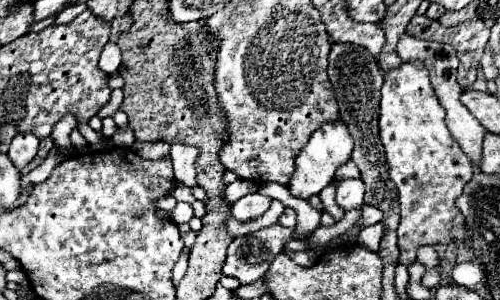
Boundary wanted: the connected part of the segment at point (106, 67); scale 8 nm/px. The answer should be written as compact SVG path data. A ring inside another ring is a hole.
M107 43L107 47L101 53L101 59L99 59L99 69L103 73L113 75L119 69L119 65L121 65L121 51L119 51L119 47L115 43Z

